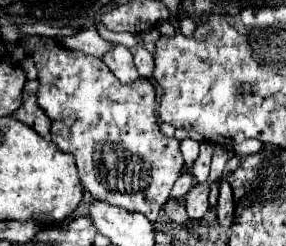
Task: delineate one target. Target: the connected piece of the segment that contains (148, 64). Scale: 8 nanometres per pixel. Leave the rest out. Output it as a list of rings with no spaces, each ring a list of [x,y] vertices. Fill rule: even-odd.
[[[136,45],[136,47],[132,49],[132,55],[134,55],[134,65],[136,65],[138,73],[140,73],[142,77],[150,79],[152,73],[154,73],[154,57],[152,57],[152,53],[146,51],[142,45]]]

